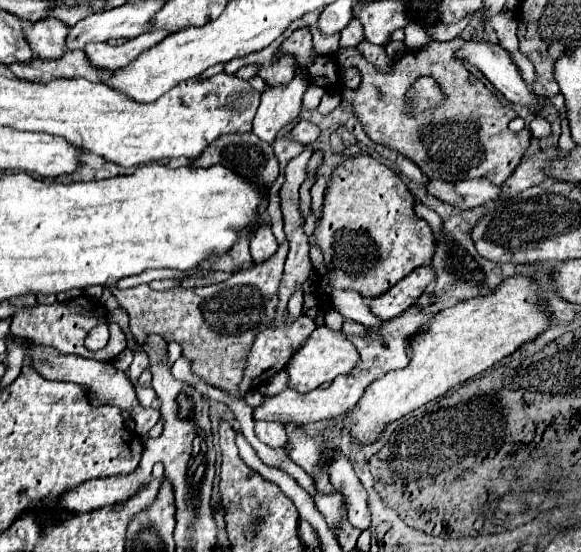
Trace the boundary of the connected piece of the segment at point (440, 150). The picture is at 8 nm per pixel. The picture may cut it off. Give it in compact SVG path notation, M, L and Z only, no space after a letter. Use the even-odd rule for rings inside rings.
M456 37L448 43L430 41L420 49L406 49L404 57L394 59L388 73L366 61L356 47L342 49L342 65L356 67L362 75L360 87L356 91L344 91L342 99L354 109L366 135L374 143L386 145L408 157L426 177L444 181L486 177L500 187L522 161L530 145L530 131L522 129L512 133L508 129L516 113L498 101L496 95L454 57L456 47L462 43L464 39ZM424 73L432 73L444 93L444 101L424 113L406 115L406 91L418 77L424 77Z

